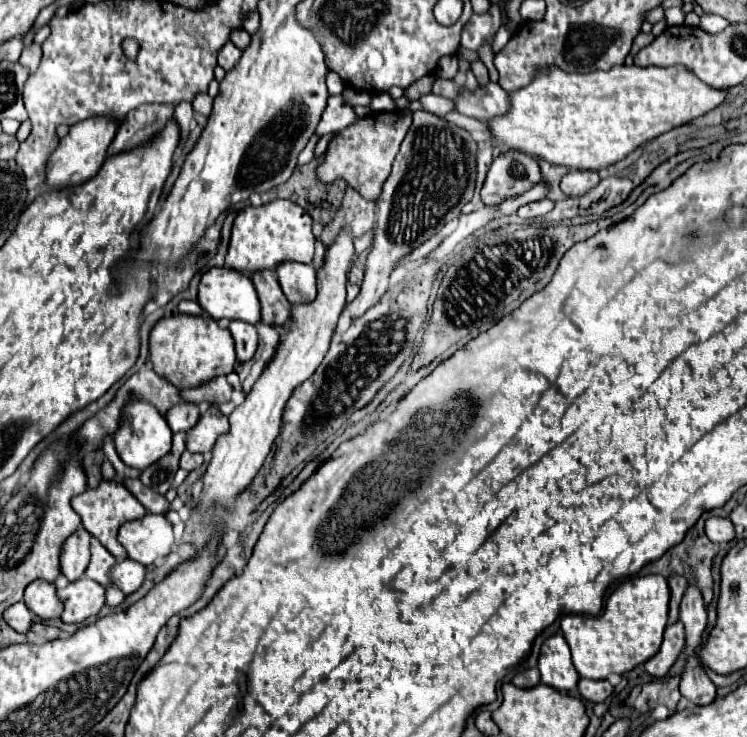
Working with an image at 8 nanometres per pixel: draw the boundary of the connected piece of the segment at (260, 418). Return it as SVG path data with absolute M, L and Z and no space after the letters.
M342 228L334 242L328 246L324 254L324 264L318 270L318 296L308 304L292 304L290 310L290 326L288 332L280 336L280 342L262 370L260 378L254 382L252 390L246 394L244 402L230 414L230 432L220 436L214 446L214 456L206 468L206 474L200 478L202 488L194 498L194 508L206 510L220 502L222 506L230 506L238 494L250 486L254 476L258 474L264 458L270 452L274 438L280 432L282 410L298 384L308 380L316 368L320 366L324 354L328 352L330 338L336 330L338 316L346 304L346 282L348 270L354 260L354 242L350 236L350 228Z

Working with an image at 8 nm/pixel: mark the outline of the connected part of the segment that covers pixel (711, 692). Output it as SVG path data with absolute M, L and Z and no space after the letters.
M700 662L694 668L684 666L682 680L680 680L680 694L688 698L692 704L710 704L714 700L716 686L706 676L704 666Z

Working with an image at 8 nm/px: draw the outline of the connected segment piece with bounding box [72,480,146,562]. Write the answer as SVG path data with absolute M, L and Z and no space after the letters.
M100 482L98 488L94 490L86 490L78 496L72 498L72 508L76 510L76 514L82 518L82 526L102 542L102 546L112 554L116 556L116 560L124 560L124 550L120 550L120 542L116 540L116 534L118 534L118 528L124 524L124 522L130 522L130 520L136 520L136 518L142 518L146 514L146 508L124 488L124 484L120 482Z

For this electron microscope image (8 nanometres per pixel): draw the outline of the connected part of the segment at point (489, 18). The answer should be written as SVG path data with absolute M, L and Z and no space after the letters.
M492 4L486 14L472 14L472 18L462 28L462 48L478 52L480 46L488 44L498 28L502 26L500 4Z

